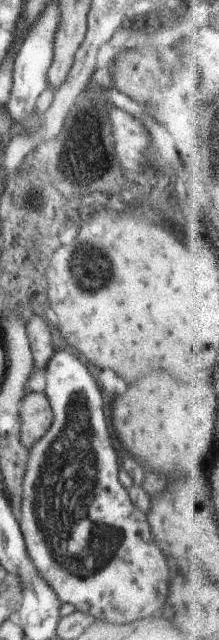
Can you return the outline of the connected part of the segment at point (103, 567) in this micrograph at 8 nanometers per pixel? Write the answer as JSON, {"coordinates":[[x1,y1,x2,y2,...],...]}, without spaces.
{"coordinates":[[66,348,57,352,54,351,46,366,44,374,46,377,46,388,44,393,52,406,54,420,48,432,30,448,22,482,21,506,16,514,16,518,30,561,34,564,35,570,40,574,45,584,48,584,48,587,56,594,56,597,62,604,71,604,78,611,87,613,98,621,127,624,140,621,142,618,152,618,152,612,156,614,156,610,162,608,162,604,166,600,166,594,169,594,170,580,172,580,174,570,168,558,161,552,156,540,153,538,149,523,147,522,147,514,132,504,129,492,120,484,118,478,118,456,116,455,114,446,112,446,113,441,108,432,106,416,104,416,102,406,102,402,104,402,102,397,104,394,98,389,98,384,88,371,87,364,84,366,80,360,73,350]]}

